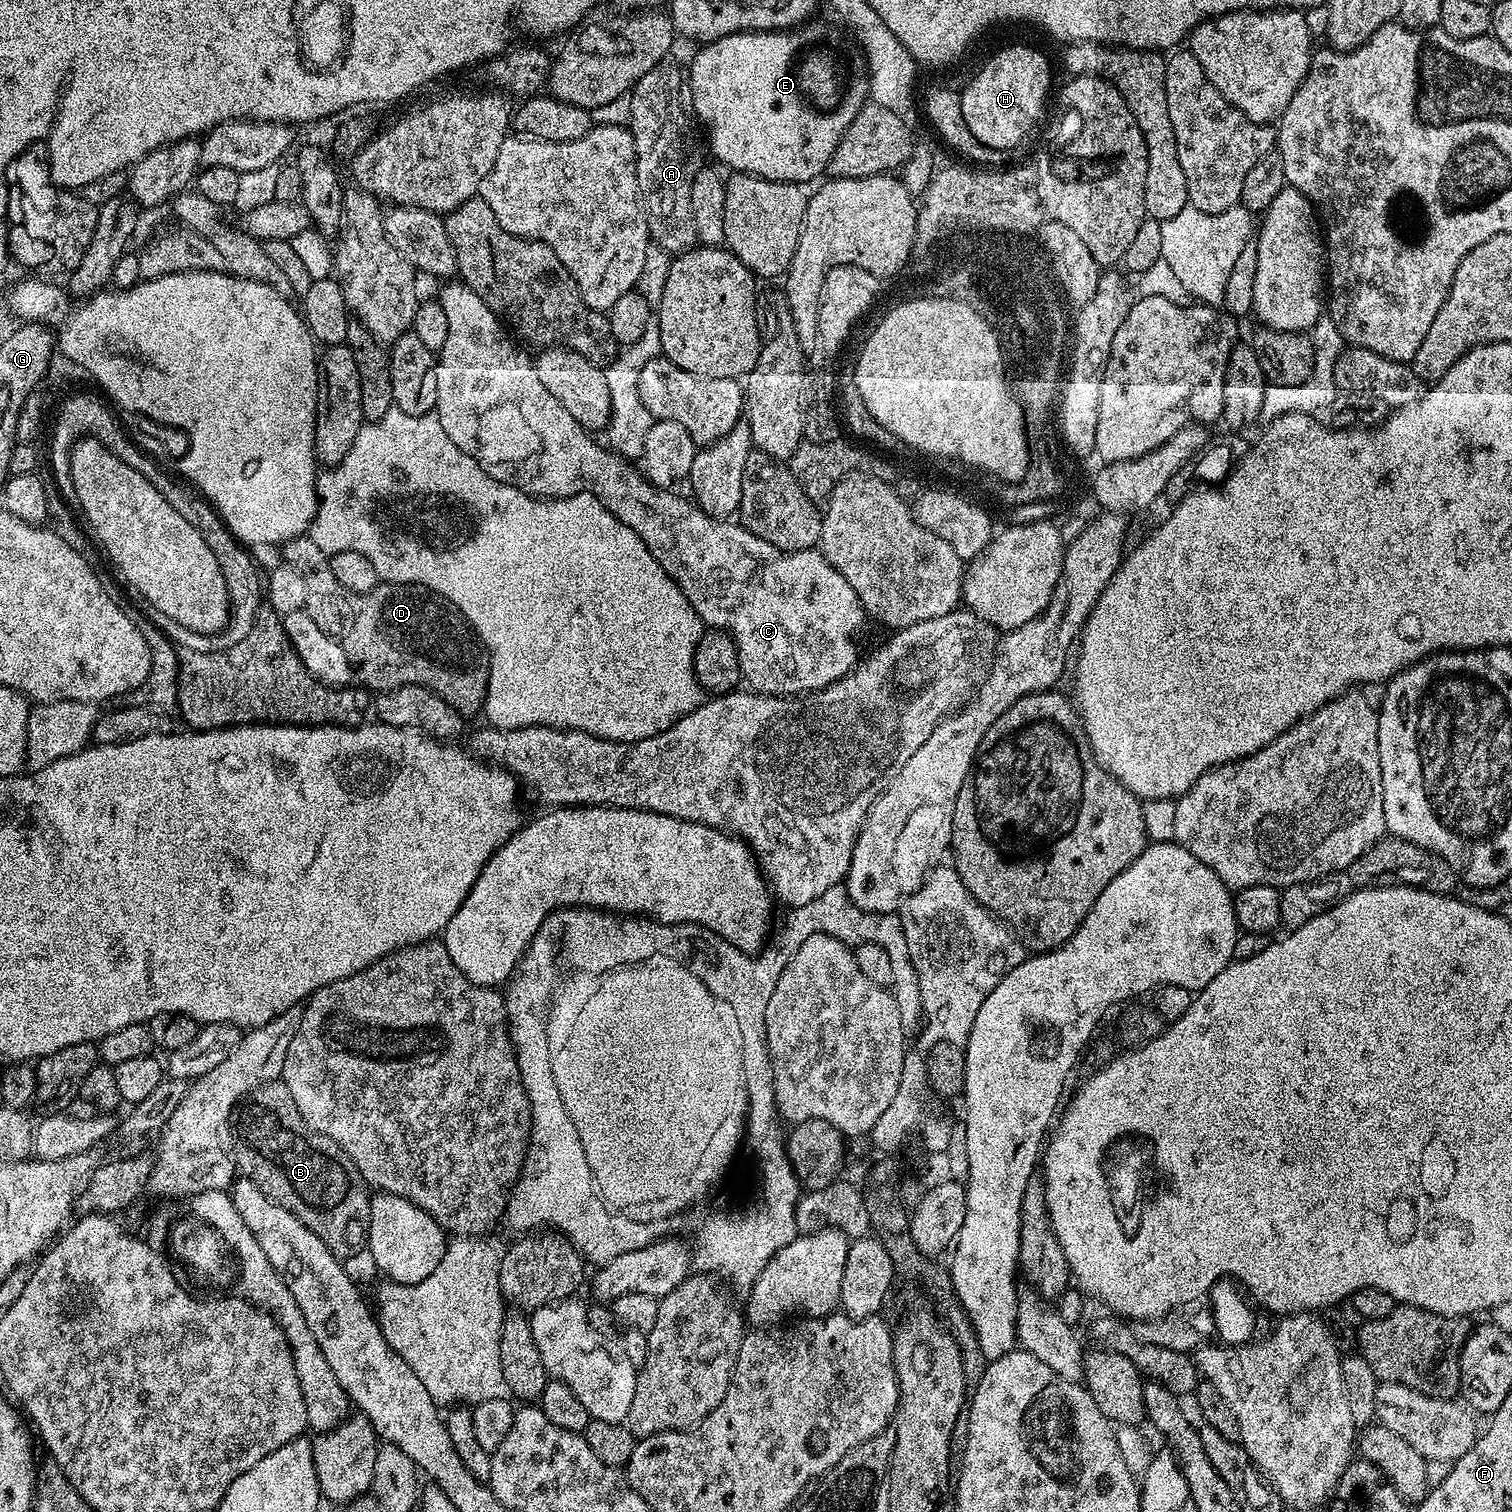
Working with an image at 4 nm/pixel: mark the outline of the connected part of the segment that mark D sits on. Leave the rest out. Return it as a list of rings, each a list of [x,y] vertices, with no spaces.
[[[305,534],[296,536],[293,540],[287,540],[282,545],[283,563],[289,564],[294,570],[298,570],[298,574],[302,574],[302,578],[306,581],[306,602],[304,608],[310,614],[310,618],[314,618],[314,622],[318,622],[318,626],[322,626],[322,630],[326,630],[326,634],[330,634],[342,646],[342,650],[346,650],[346,658],[352,663],[352,670],[357,681],[361,680],[368,688],[373,688],[373,693],[379,694],[389,692],[403,684],[413,684],[414,686],[422,686],[430,689],[434,694],[438,694],[438,698],[442,698],[445,702],[461,716],[471,718],[472,715],[479,713],[484,706],[486,698],[486,690],[488,689],[488,679],[490,678],[490,662],[488,661],[488,650],[480,642],[480,637],[472,631],[467,620],[460,615],[452,604],[448,603],[444,597],[432,592],[428,588],[423,588],[421,584],[389,584],[381,582],[377,588],[370,590],[366,594],[358,594],[346,590],[346,586],[342,586],[342,582],[338,582],[338,578],[334,578],[334,574],[328,565],[328,553],[318,550],[318,546],[313,542],[311,535]]]

